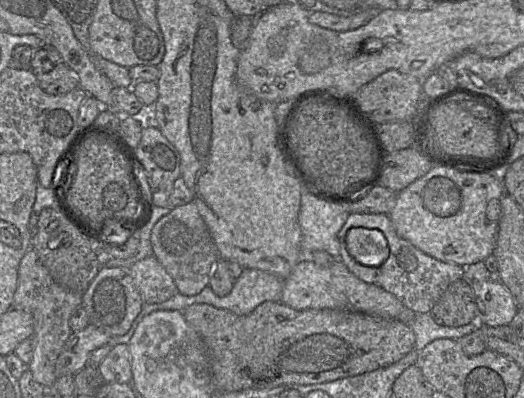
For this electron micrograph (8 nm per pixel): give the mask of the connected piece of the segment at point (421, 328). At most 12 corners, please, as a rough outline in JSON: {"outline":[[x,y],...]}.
{"outline":[[405,309],[398,320],[413,330],[418,352],[436,339],[460,339],[482,325],[440,326],[430,312]]}

